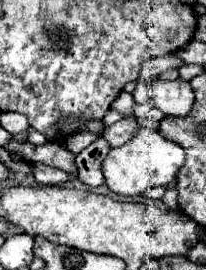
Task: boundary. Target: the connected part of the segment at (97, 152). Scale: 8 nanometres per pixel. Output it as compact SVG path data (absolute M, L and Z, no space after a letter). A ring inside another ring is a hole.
M98 138L88 148L84 148L76 156L78 166L78 178L88 186L102 186L104 184L104 172L102 172L102 160L110 152L110 146Z

